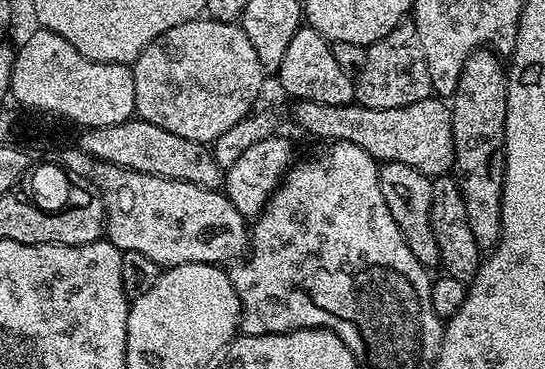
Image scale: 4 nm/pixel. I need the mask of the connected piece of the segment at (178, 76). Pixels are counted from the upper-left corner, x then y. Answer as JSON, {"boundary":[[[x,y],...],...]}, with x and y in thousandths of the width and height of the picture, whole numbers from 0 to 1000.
{"boundary":[[[367,43],[295,87],[295,98],[283,103],[255,144],[240,192],[248,309],[339,379],[374,390],[393,390],[398,369],[420,358],[420,347],[433,341],[451,309],[470,295],[468,274],[483,244],[486,209],[479,163],[472,163],[472,141],[457,98],[450,98],[444,68],[402,60],[385,43]]]}

